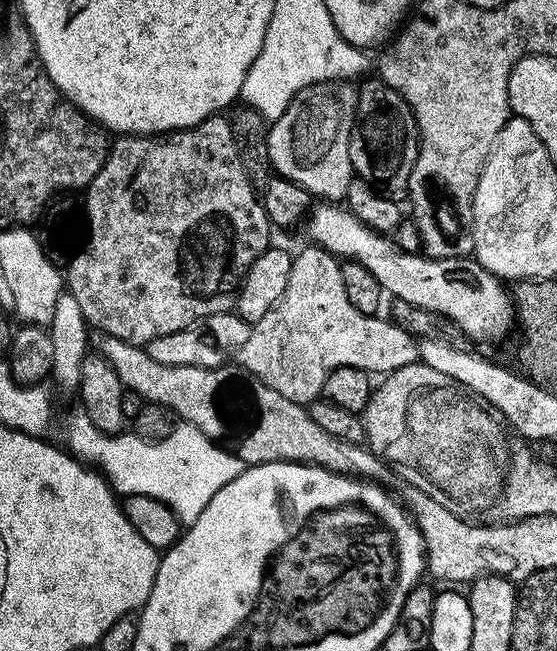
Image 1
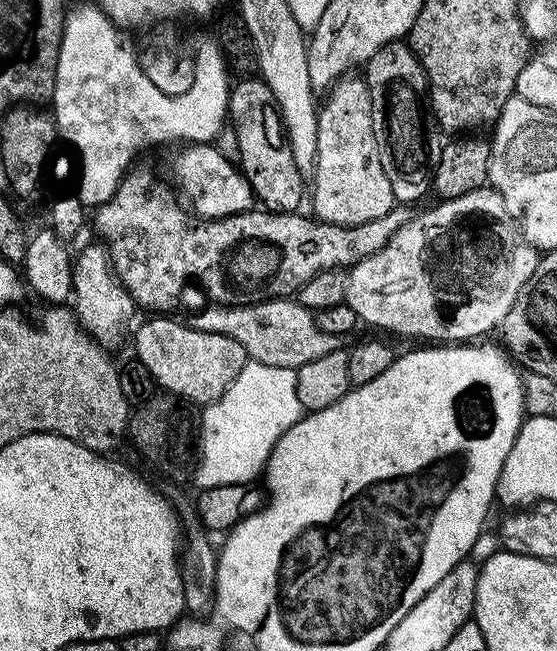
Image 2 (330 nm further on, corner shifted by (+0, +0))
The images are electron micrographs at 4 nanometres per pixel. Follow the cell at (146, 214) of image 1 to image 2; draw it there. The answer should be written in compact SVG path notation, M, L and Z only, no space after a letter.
M129 171L121 180L120 185L116 187L116 193L95 209L96 216L96 232L103 245L107 248L109 258L112 263L112 269L116 274L121 286L128 291L133 298L133 302L141 309L149 308L152 314L168 314L171 308L180 300L180 295L184 292L184 287L188 284L188 279L197 280L200 288L209 296L212 304L257 304L263 300L279 300L281 298L291 297L293 294L299 293L300 287L306 282L310 282L310 278L314 278L314 274L318 274L322 270L350 270L358 262L362 262L366 258L370 258L370 254L378 254L378 250L382 250L382 246L386 246L386 242L390 242L390 238L394 238L394 234L398 234L398 230L402 230L402 226L406 226L406 222L411 220L414 212L408 206L393 206L389 212L382 214L382 218L370 218L370 222L362 222L361 224L351 224L350 226L342 226L341 224L326 224L319 218L311 218L307 220L304 214L289 214L286 212L270 212L267 210L253 210L250 212L239 212L233 216L227 216L221 220L201 220L193 218L178 203L177 197L171 191L167 192L160 184L152 181L152 176L148 172Z

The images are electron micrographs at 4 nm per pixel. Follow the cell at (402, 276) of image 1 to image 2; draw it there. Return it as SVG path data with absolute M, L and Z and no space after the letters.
M215 143L192 144L185 152L180 152L172 160L172 180L176 183L175 191L182 197L183 203L201 220L221 220L239 212L250 212L254 208L254 197L250 182L235 163L232 164L216 149Z

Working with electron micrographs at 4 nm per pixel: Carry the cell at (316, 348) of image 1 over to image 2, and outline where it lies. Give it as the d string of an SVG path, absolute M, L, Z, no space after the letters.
M485 186L480 189L470 190L470 194L462 194L462 198L450 198L449 200L440 200L436 202L433 208L428 208L425 212L417 211L411 220L378 250L378 254L370 254L362 262L358 262L347 273L348 285L344 299L354 310L357 321L373 324L376 328L381 328L384 332L393 332L396 336L413 336L416 342L472 342L477 338L484 338L487 332L495 333L499 329L500 323L510 314L510 306L518 298L518 294L530 282L530 278L536 269L538 259L538 249L525 238L520 231L520 225L513 220L512 216L506 210L506 202L502 194L498 194L495 188Z

